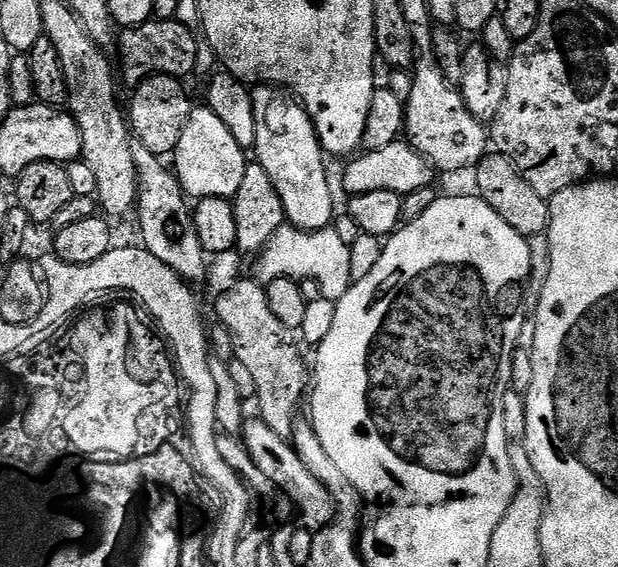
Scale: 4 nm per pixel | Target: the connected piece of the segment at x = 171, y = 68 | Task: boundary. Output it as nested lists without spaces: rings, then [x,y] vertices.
[[[176,18],[173,20],[148,19],[134,28],[121,29],[122,37],[118,40],[118,60],[120,76],[137,86],[149,81],[151,76],[181,76],[195,75],[196,38],[188,26],[184,26]]]

